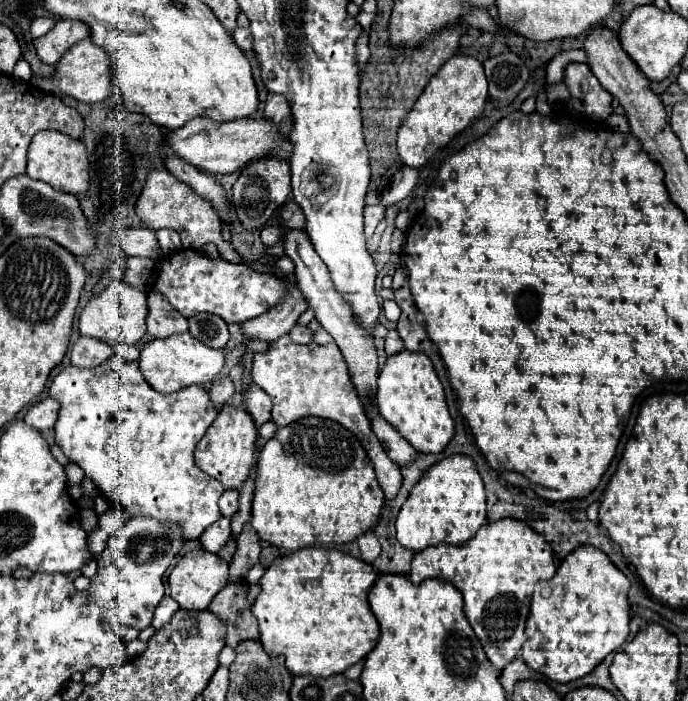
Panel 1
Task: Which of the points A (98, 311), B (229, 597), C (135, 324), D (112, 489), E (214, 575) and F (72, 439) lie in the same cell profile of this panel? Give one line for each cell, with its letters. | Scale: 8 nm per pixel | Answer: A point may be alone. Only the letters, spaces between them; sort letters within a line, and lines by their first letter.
A C
B
D F
E

